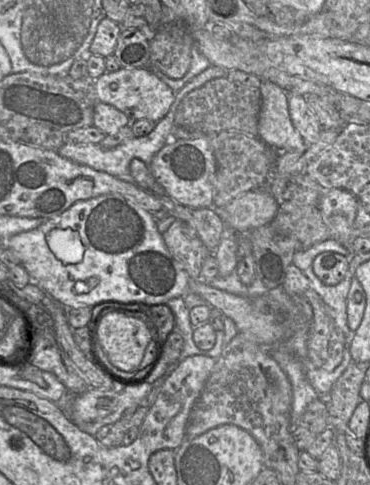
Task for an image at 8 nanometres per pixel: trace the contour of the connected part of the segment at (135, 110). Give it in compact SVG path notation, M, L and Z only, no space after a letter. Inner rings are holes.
M120 68L115 72L105 72L95 80L97 99L109 104L127 115L132 121L147 119L158 122L169 112L174 100L175 92L162 82L149 68Z

